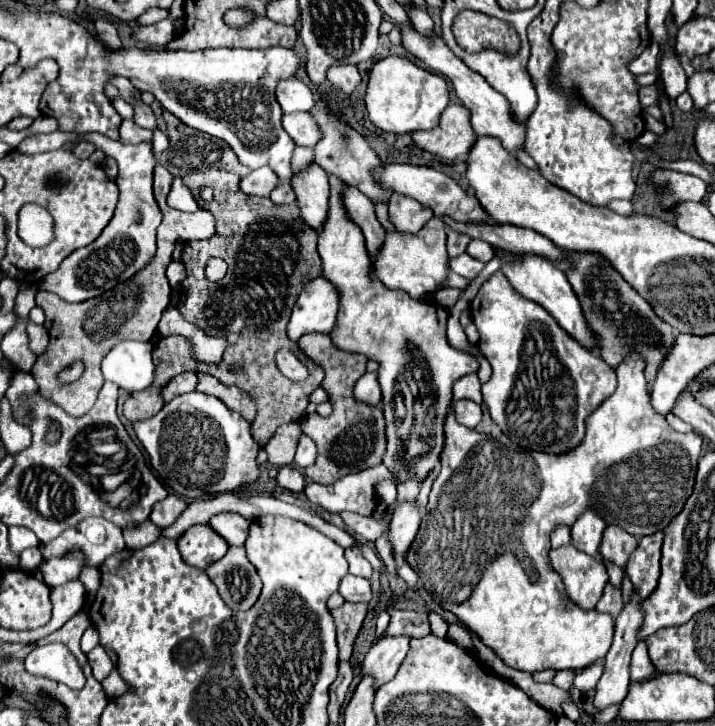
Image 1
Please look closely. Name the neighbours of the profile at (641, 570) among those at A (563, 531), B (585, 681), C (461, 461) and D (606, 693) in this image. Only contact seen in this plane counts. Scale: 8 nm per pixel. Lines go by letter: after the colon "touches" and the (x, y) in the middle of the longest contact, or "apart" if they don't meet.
A: apart
B: apart
C: touches (650, 534)
D: touches (638, 594)

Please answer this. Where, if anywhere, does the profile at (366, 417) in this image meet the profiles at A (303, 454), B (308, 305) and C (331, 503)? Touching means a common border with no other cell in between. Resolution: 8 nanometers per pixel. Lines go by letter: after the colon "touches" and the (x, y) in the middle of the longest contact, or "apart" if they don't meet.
A: touches (317, 453)
B: touches (313, 332)
C: touches (343, 476)

